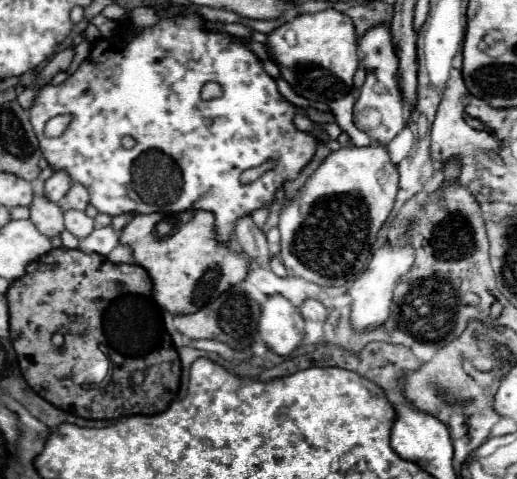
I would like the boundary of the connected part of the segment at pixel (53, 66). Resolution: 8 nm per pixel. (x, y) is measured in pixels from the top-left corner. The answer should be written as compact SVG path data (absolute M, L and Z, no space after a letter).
M72 47L60 51L60 53L56 53L56 55L46 63L46 67L40 71L40 79L38 79L36 85L44 85L44 83L48 83L58 71L66 71L68 65L72 63L72 59L74 59L74 49L72 49Z

